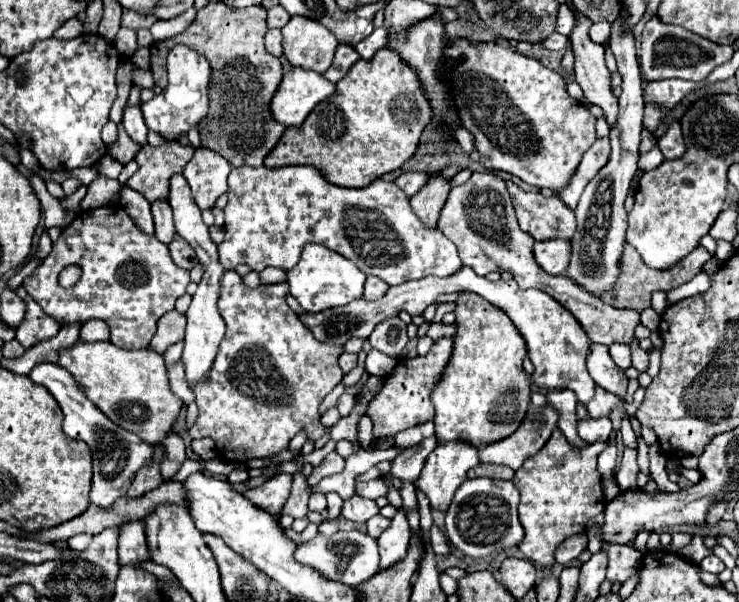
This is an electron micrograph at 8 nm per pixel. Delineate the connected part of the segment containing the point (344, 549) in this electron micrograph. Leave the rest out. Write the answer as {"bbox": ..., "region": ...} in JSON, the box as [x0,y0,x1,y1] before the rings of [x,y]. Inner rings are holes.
{"bbox":[296,530,380,586],"region":[[[360,530],[350,532],[336,532],[334,536],[316,536],[310,542],[300,542],[296,550],[296,560],[302,564],[310,564],[316,570],[320,570],[326,578],[344,582],[348,586],[360,586],[362,582],[370,580],[374,574],[380,572],[380,556],[378,556],[378,540],[370,534],[364,534]]]}

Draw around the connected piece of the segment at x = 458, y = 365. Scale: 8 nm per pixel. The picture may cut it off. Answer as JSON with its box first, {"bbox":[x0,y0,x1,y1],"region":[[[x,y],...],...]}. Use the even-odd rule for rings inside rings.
{"bbox":[432,292,532,448],"region":[[[462,292],[456,300],[454,312],[458,324],[458,332],[454,336],[454,354],[446,366],[446,372],[442,374],[442,380],[438,382],[438,388],[432,392],[432,404],[436,408],[436,440],[438,444],[466,440],[472,446],[482,448],[490,442],[498,442],[500,438],[508,438],[520,426],[528,410],[532,382],[522,368],[522,360],[526,358],[526,342],[518,334],[512,320],[478,294]]]}

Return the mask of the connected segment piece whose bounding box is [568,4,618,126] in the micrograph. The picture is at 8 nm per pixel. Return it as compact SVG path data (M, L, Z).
M570 4L568 8L572 10L572 14L574 14L574 18L576 18L574 30L572 30L572 34L570 34L570 48L572 48L574 58L576 58L576 62L574 62L576 82L578 82L580 88L584 90L586 99L590 100L592 104L598 104L598 106L604 110L606 120L608 120L608 124L612 126L614 120L616 120L616 114L618 114L618 100L616 100L614 94L610 92L610 70L606 68L606 62L604 62L604 46L590 40L590 36L588 36L588 30L590 30L590 26L592 26L590 18L586 18L586 14L584 14L584 16L578 14L578 10L574 10L572 4Z

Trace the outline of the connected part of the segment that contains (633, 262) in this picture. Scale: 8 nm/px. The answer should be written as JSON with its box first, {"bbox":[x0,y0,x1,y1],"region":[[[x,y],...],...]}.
{"bbox":[600,244,712,312],"region":[[[628,244],[628,246],[622,250],[620,276],[618,276],[616,286],[612,286],[612,290],[608,290],[606,294],[600,294],[600,298],[602,298],[602,302],[606,302],[606,304],[610,304],[610,306],[614,306],[614,308],[634,308],[634,310],[642,312],[644,308],[650,306],[650,294],[652,294],[654,290],[664,290],[664,292],[668,292],[668,290],[672,290],[672,288],[676,288],[676,286],[680,286],[680,284],[684,284],[684,282],[690,282],[710,258],[712,258],[712,254],[710,254],[706,248],[698,246],[698,248],[694,248],[682,262],[678,262],[678,266],[674,266],[674,268],[670,268],[670,270],[650,270],[650,268],[642,262],[642,258],[638,258],[638,252],[634,250],[634,246]]]}

